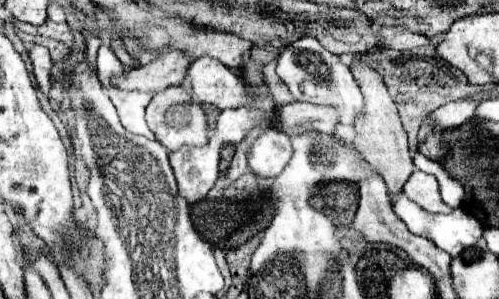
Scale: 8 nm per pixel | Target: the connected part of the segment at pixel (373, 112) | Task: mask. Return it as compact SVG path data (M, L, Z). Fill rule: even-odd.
M357 56L351 58L349 70L353 72L353 78L357 80L357 84L361 88L361 94L363 94L363 100L365 100L365 108L363 110L371 118L371 120L367 120L369 122L369 136L357 136L357 144L367 154L367 160L381 170L381 176L385 180L385 184L389 188L389 194L391 194L391 200L393 200L397 190L403 186L403 182L415 170L413 158L411 158L409 146L407 146L407 134L405 134L405 130L401 126L399 114L397 114L397 106L395 106L393 98L389 96L389 92L387 92L387 88L383 84L383 78L379 76L379 72L369 68Z

